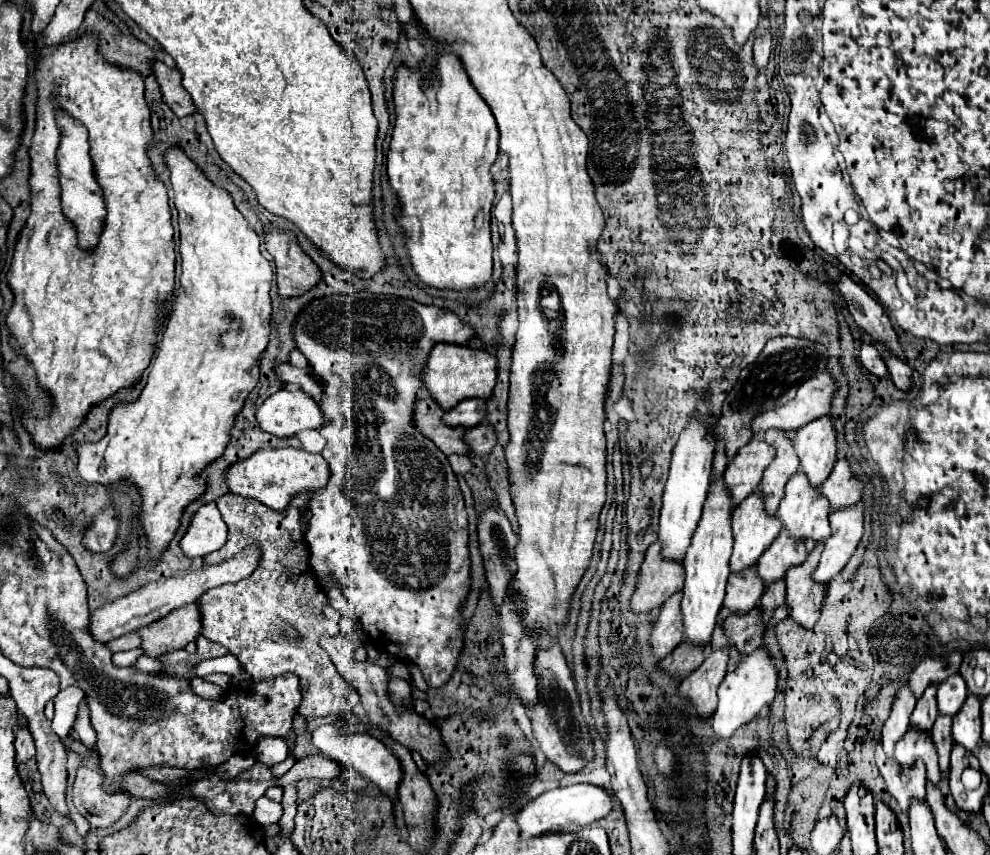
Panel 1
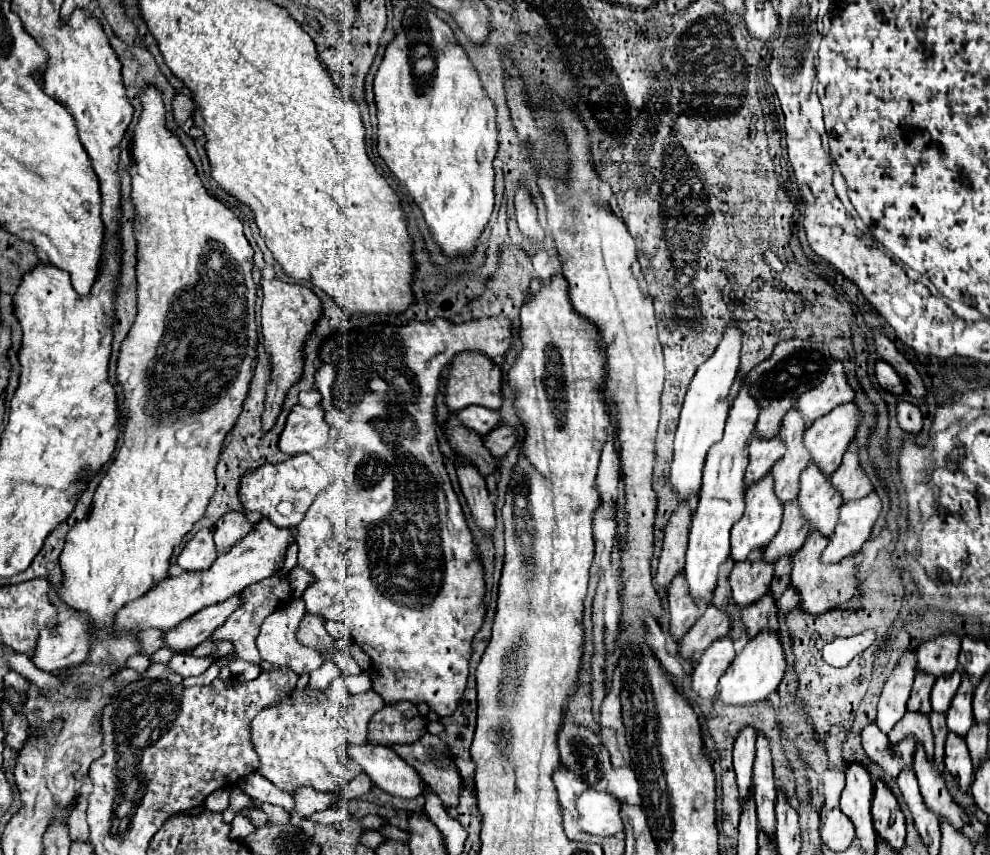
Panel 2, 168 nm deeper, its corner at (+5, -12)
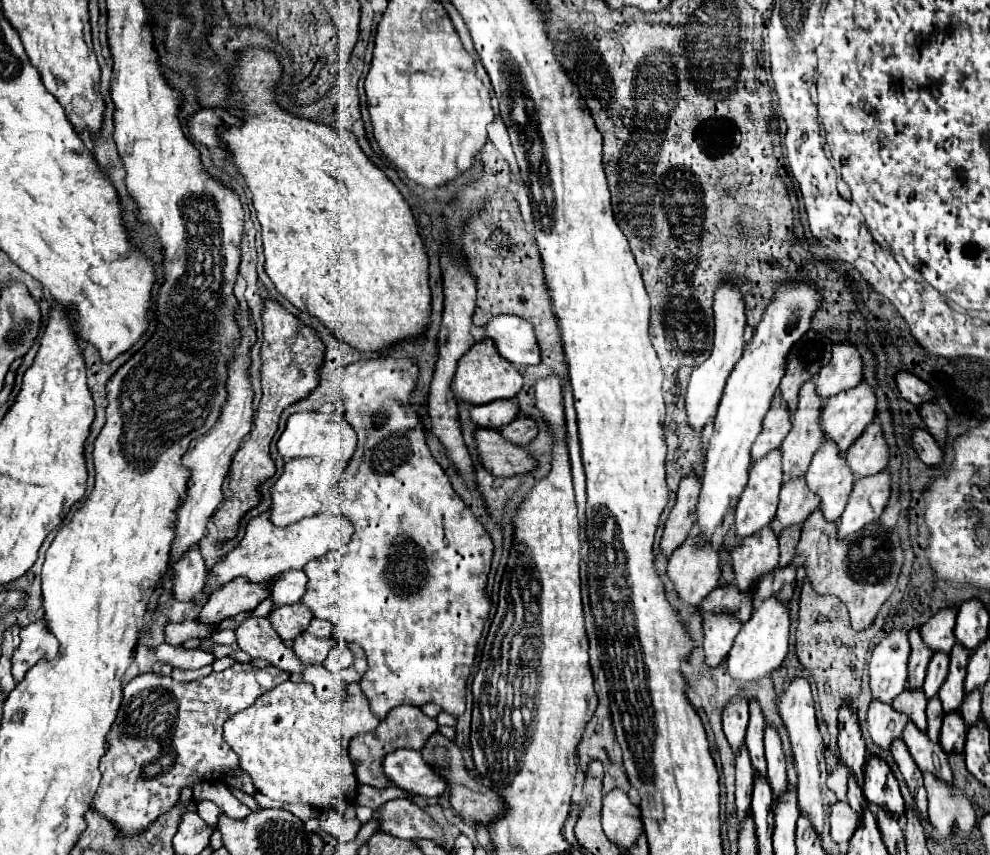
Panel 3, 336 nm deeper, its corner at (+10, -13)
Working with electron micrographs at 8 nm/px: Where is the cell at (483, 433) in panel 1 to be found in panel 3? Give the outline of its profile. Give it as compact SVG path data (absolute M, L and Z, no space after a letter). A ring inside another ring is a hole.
M520 413L512 423L504 425L500 429L502 437L508 441L508 443L514 443L516 447L524 447L526 443L530 443L534 437L536 437L536 423L532 419L528 419L524 413Z

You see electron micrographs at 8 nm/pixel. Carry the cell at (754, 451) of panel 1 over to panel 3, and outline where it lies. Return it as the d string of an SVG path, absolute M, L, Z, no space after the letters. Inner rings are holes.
M774 399L770 411L764 417L764 425L760 435L756 437L754 445L752 445L752 461L758 461L762 457L766 457L772 449L778 449L782 445L782 441L786 439L790 431L790 419L788 419L788 411L786 411L786 403L782 403L782 399Z

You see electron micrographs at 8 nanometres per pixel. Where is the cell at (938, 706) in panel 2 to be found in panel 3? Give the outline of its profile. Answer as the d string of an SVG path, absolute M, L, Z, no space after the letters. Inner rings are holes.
M934 653L930 665L928 665L928 673L926 673L926 683L922 687L922 691L926 693L928 699L932 699L934 695L938 695L942 683L946 681L948 677L948 655L942 655L942 653Z

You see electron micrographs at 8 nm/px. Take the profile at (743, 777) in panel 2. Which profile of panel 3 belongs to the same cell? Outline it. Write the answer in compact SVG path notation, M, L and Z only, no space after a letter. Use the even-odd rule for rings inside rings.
M734 699L722 713L722 725L732 751L738 753L740 747L744 745L746 727L748 727L748 701Z

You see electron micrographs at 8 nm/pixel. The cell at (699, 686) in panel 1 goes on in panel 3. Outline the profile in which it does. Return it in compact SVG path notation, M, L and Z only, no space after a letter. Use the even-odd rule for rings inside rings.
M710 615L710 619L704 619L704 665L706 667L714 669L726 659L740 627L742 625L736 619L730 619L730 615Z

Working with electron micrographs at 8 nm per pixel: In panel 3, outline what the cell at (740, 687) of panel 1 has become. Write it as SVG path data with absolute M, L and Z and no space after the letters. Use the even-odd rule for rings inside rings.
M778 597L764 599L752 613L752 617L742 625L734 647L730 649L726 657L726 671L734 681L760 681L768 675L772 675L784 661L788 653L788 631L790 619L788 619L788 607L780 603Z

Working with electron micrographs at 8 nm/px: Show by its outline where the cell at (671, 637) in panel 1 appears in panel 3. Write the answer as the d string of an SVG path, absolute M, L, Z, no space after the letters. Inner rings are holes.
M688 537L688 543L684 543L668 561L668 577L674 583L676 595L688 605L700 605L708 597L708 593L718 587L720 579L718 565L720 565L718 551L714 551L712 547L702 547L702 551L698 551L698 547L694 547L694 539Z

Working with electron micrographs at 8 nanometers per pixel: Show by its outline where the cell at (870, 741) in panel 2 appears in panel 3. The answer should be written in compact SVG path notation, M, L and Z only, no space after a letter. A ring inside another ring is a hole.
M874 701L870 703L866 715L868 733L884 753L888 753L892 749L892 743L902 737L906 723L908 723L906 715L898 715L890 705L874 703Z

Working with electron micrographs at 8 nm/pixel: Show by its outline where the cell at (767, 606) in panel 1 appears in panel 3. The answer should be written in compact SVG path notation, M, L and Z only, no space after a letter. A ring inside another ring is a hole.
M782 531L780 535L780 567L788 567L796 555L800 531Z

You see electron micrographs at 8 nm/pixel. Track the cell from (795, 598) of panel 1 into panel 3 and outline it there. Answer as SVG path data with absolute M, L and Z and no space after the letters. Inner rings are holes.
M818 509L802 525L802 537L796 551L804 557L804 571L812 589L818 595L836 595L850 607L854 631L864 631L874 623L880 607L896 587L904 561L896 531L886 531L874 521L870 527L858 531L858 535L840 541L836 539L836 525L826 523Z

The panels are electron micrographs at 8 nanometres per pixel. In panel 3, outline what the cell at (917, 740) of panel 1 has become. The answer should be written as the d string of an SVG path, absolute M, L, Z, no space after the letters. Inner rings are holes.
M902 691L902 695L894 699L892 707L894 711L906 715L920 731L926 733L926 703L928 699L922 695L922 691Z

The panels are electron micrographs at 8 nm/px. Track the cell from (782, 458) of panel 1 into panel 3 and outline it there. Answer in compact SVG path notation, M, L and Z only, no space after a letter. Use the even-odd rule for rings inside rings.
M804 383L798 395L798 407L794 413L792 429L780 447L784 475L804 477L812 455L822 445L822 429L818 427L820 411L822 401L814 395L814 383Z

